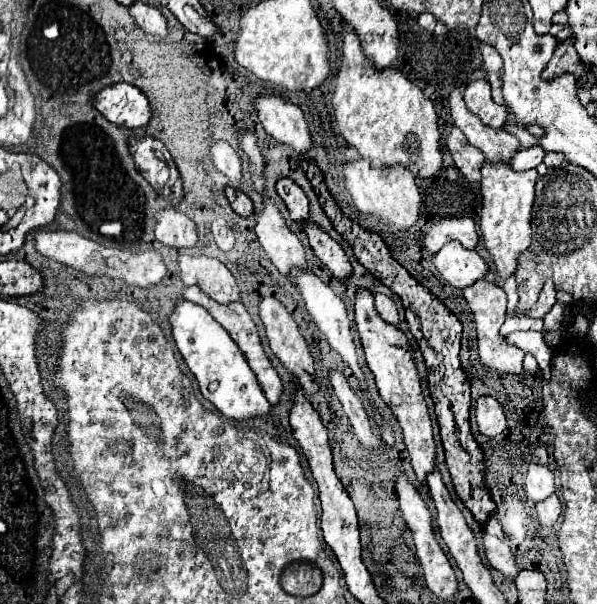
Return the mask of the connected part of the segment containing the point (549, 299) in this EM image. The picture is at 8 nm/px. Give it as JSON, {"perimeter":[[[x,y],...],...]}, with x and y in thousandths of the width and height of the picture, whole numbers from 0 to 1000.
{"perimeter":[[[916,465],[913,475],[906,478],[903,498],[899,498],[896,508],[889,508],[879,522],[883,522],[883,525],[913,525],[913,518],[926,508],[926,502],[930,502],[930,475],[926,475],[923,465]]]}

